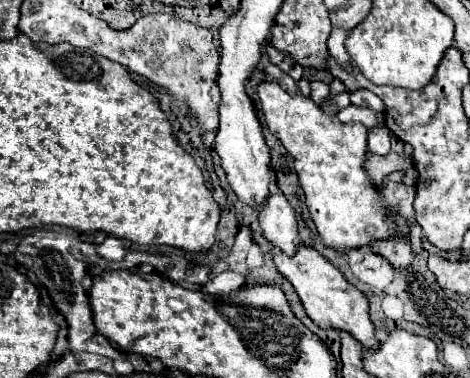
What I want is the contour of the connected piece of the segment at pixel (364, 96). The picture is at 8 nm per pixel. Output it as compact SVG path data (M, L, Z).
M355 89L349 93L351 95L351 103L353 105L361 105L361 107L369 107L377 113L385 111L385 105L381 103L381 99L377 95L373 95L369 89Z

